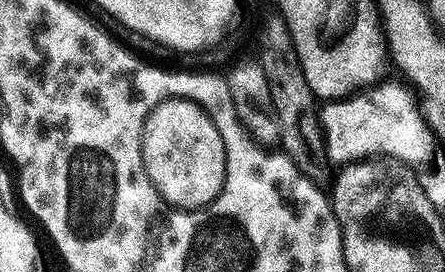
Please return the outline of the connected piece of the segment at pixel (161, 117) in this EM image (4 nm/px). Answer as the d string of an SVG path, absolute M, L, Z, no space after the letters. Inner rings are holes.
M170 97L146 121L142 157L154 185L175 208L200 209L218 197L226 181L226 148L211 117L194 101Z

